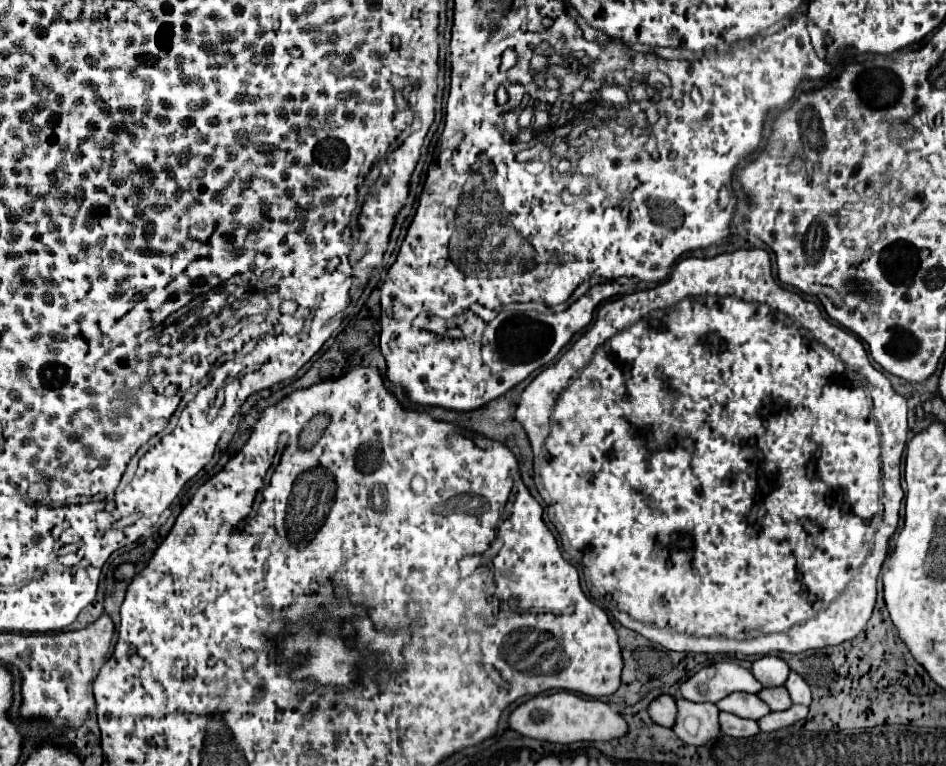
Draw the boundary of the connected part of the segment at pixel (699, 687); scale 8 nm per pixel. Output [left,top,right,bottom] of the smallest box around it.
[680,663,762,703]

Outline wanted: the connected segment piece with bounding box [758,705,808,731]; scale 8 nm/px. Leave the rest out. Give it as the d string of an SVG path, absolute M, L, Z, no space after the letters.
M792 705L786 711L772 711L772 713L768 713L766 717L762 717L758 721L758 725L760 725L762 731L776 731L776 729L782 729L786 725L796 723L798 719L804 719L806 715L808 715L808 707Z

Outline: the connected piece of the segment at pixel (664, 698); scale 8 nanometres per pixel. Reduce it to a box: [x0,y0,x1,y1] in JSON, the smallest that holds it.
[650,695,676,727]

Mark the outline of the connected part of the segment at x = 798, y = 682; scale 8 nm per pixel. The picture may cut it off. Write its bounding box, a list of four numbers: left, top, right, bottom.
[784,671,812,705]

